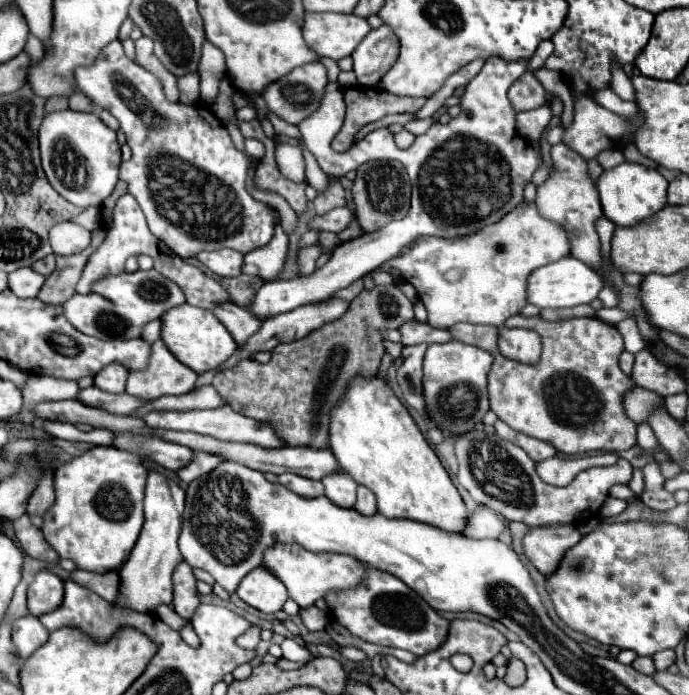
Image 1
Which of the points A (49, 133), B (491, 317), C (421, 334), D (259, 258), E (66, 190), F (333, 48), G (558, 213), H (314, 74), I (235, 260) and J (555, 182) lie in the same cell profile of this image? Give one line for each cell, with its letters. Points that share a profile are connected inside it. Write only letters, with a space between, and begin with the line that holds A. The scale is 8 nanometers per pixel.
A E
B
C
D
F
G J
H
I

